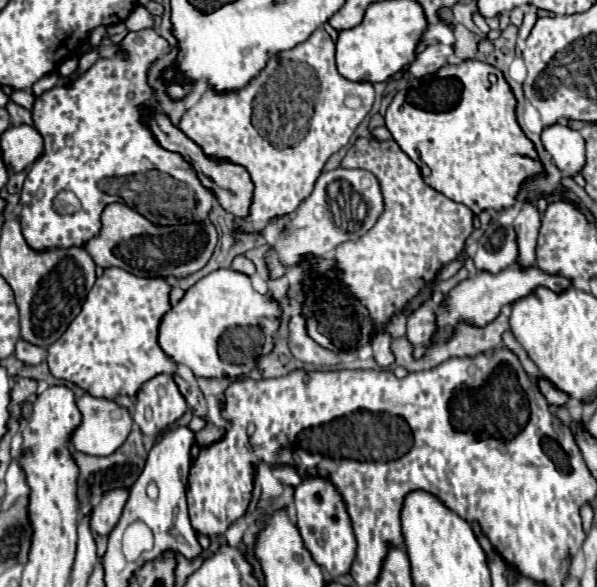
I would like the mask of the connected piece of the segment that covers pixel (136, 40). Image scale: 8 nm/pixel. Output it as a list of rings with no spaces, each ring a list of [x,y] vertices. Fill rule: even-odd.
[[[155,29],[129,31],[129,33],[125,35],[125,39],[119,41],[119,53],[117,53],[113,59],[97,59],[97,63],[91,65],[91,69],[85,71],[83,75],[77,75],[77,77],[71,79],[67,85],[55,85],[53,89],[45,91],[43,95],[39,95],[39,97],[35,99],[35,103],[33,103],[33,125],[35,125],[35,129],[41,133],[41,137],[43,137],[43,141],[45,141],[45,149],[43,149],[43,153],[41,153],[41,157],[33,163],[31,171],[27,173],[27,179],[25,179],[25,185],[23,185],[23,193],[21,193],[21,213],[19,213],[19,217],[21,217],[21,227],[23,227],[23,237],[27,239],[27,243],[29,243],[33,249],[41,251],[41,249],[49,249],[49,247],[71,247],[71,245],[79,245],[79,247],[81,247],[83,243],[87,243],[87,239],[91,239],[91,237],[95,237],[95,235],[99,233],[99,227],[101,227],[101,221],[99,221],[101,211],[105,209],[107,203],[113,203],[113,201],[119,201],[119,203],[125,203],[125,205],[137,209],[145,219],[149,219],[149,221],[155,223],[155,225],[179,225],[179,223],[189,223],[189,221],[197,221],[197,223],[207,221],[207,215],[209,215],[209,211],[211,211],[211,203],[215,201],[213,191],[209,191],[207,187],[201,185],[201,181],[199,181],[199,177],[197,177],[197,173],[195,173],[195,169],[193,169],[191,163],[187,163],[179,153],[173,153],[173,151],[163,149],[163,147],[157,143],[157,139],[155,139],[155,135],[151,133],[151,129],[147,127],[147,123],[145,123],[145,115],[151,115],[151,111],[153,111],[153,107],[155,107],[155,101],[153,101],[155,91],[153,91],[153,89],[149,87],[149,83],[147,83],[147,71],[149,71],[149,67],[151,67],[161,55],[165,55],[165,53],[169,53],[169,43],[167,43],[167,39],[163,39]],[[63,189],[73,191],[73,193],[77,195],[77,199],[81,201],[81,211],[77,211],[77,213],[73,213],[73,215],[65,215],[65,217],[59,215],[59,213],[55,213],[55,209],[53,209],[53,199],[55,199],[55,195],[57,195],[59,191],[63,191]]]

